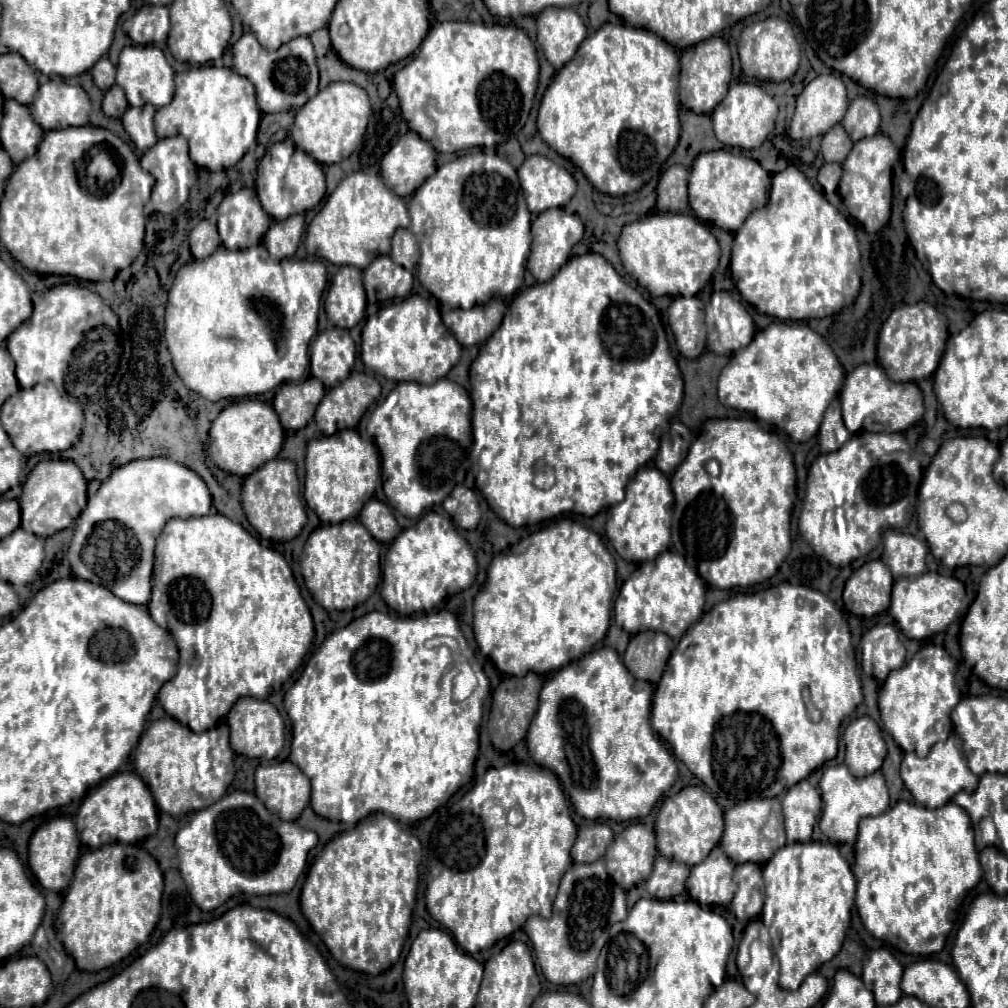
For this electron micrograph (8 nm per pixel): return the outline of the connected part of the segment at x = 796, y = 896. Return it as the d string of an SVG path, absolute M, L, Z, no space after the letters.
M813 840L795 842L775 852L763 866L763 880L767 894L761 919L769 929L773 952L779 960L779 986L797 990L809 974L841 950L857 880L838 846Z

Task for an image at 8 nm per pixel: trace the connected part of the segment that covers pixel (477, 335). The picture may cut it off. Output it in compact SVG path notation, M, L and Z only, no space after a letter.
M499 298L479 304L471 310L449 310L443 314L445 326L455 334L459 344L471 346L485 342L499 328L505 314L505 302Z

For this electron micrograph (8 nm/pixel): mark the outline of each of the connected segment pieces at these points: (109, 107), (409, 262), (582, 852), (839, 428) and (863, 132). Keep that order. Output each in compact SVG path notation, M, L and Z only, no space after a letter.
M117 84L111 86L107 92L105 92L105 98L103 98L103 112L107 116L115 116L115 118L121 118L123 112L127 110L127 98L125 98L125 92L123 88L119 88Z
M401 228L395 232L391 258L395 260L395 264L401 264L409 272L413 272L415 264L419 262L419 244L417 244L417 238L413 236L411 230Z
M597 822L593 826L583 826L583 828L579 828L579 836L573 844L571 856L575 862L601 860L603 852L611 844L611 840L613 840L613 830L607 824Z
M835 398L827 406L818 431L820 452L829 453L839 450L850 437L851 433L845 427L842 419L840 401Z
M857 96L849 104L849 110L841 124L843 124L845 132L851 136L851 140L857 142L861 138L877 134L879 122L881 122L881 116L879 116L877 104L865 96Z

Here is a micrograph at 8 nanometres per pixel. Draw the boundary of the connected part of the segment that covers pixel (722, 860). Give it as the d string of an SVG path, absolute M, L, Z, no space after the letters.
M715 846L701 864L691 868L691 876L687 878L689 896L703 908L729 906L735 894L733 868L725 852Z

